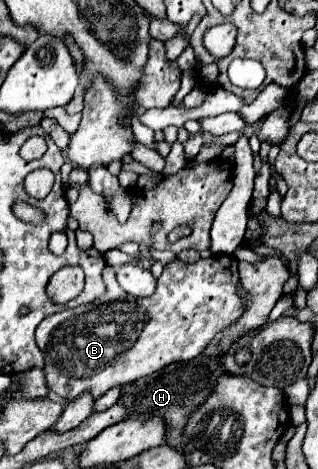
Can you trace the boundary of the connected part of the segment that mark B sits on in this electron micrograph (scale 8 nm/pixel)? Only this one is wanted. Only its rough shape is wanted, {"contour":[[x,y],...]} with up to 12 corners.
{"contour":[[234,258],[176,260],[150,298],[36,330],[46,386],[96,400],[198,356],[244,312]]}

